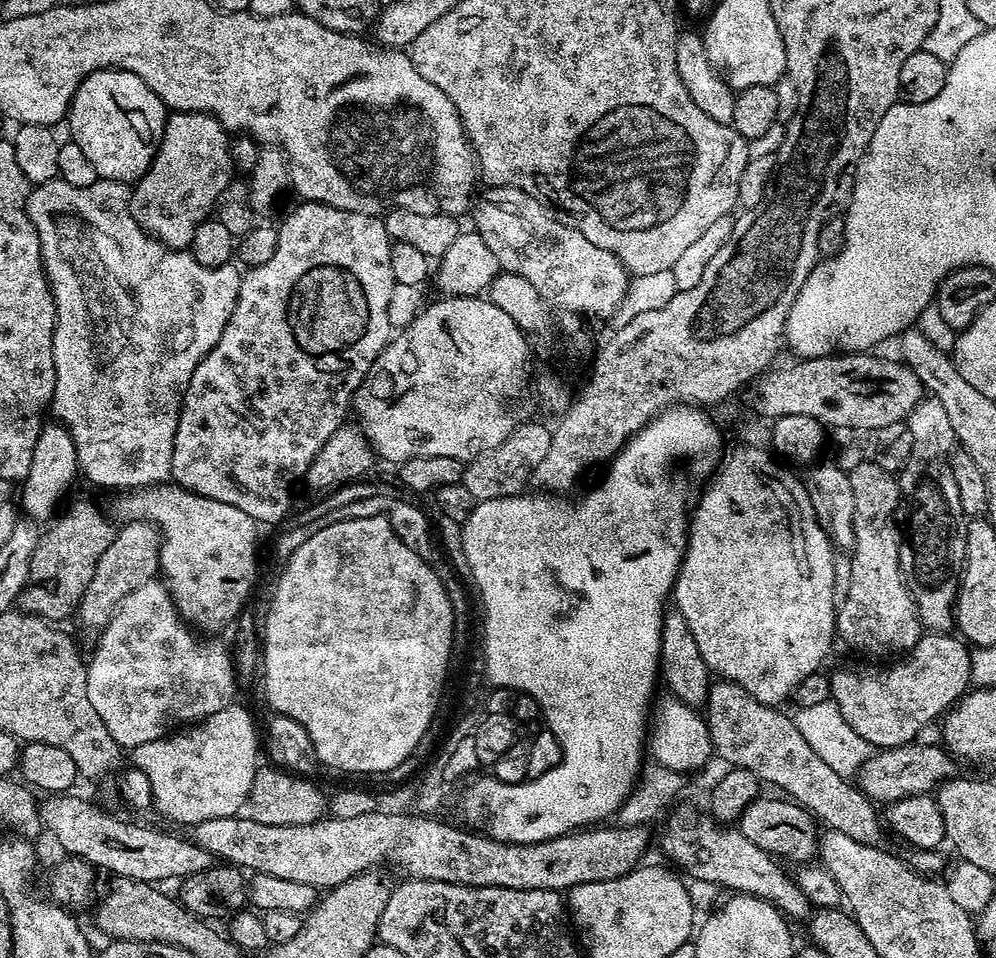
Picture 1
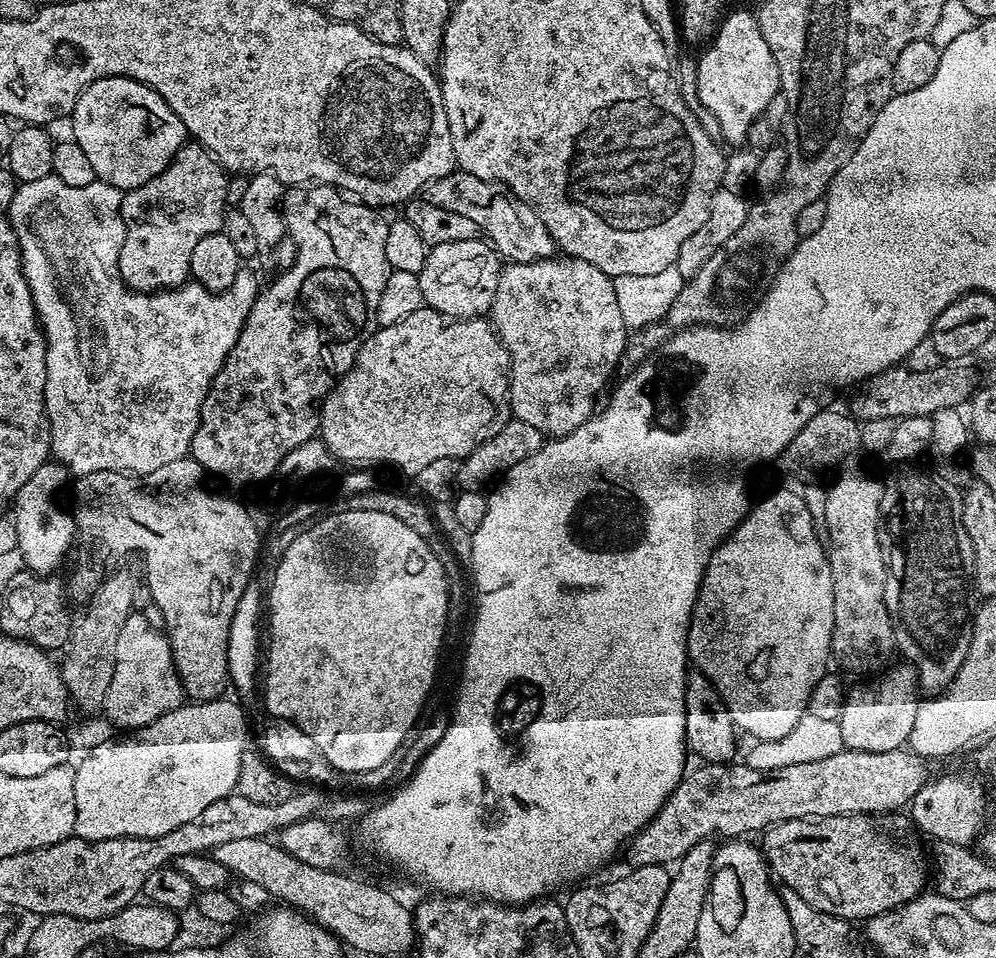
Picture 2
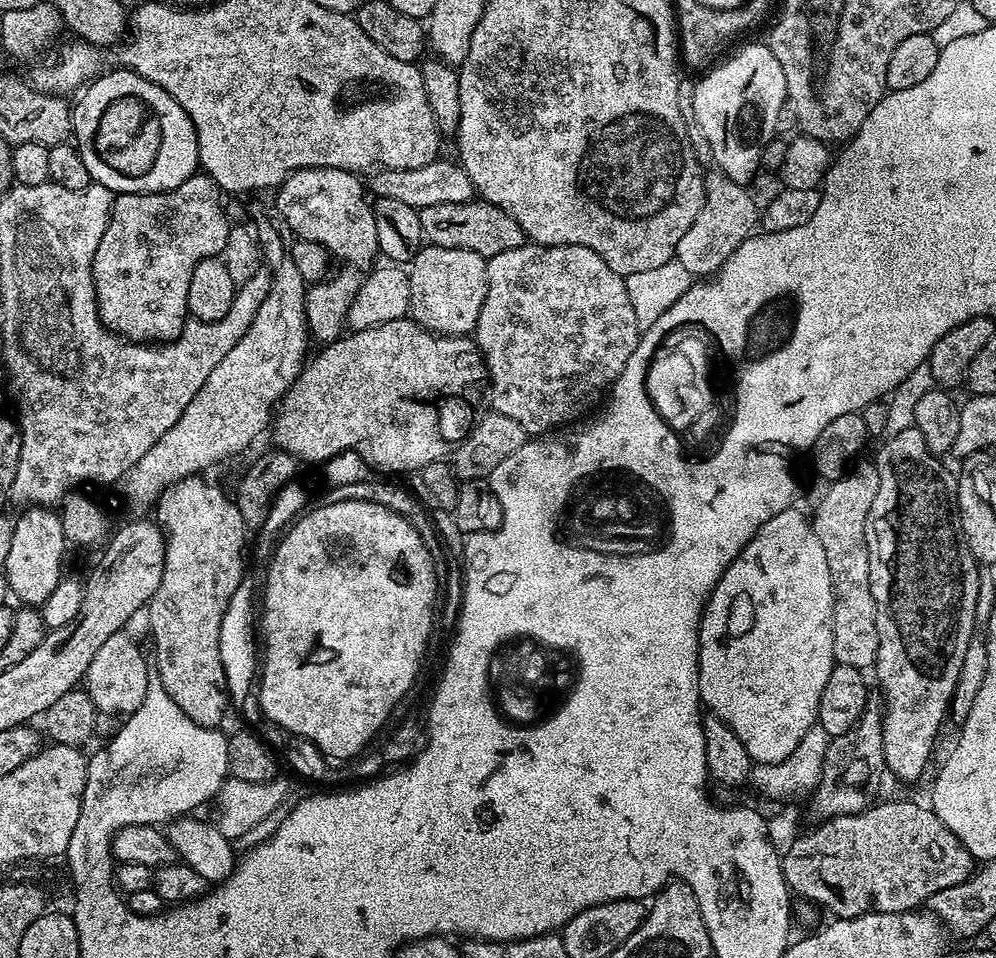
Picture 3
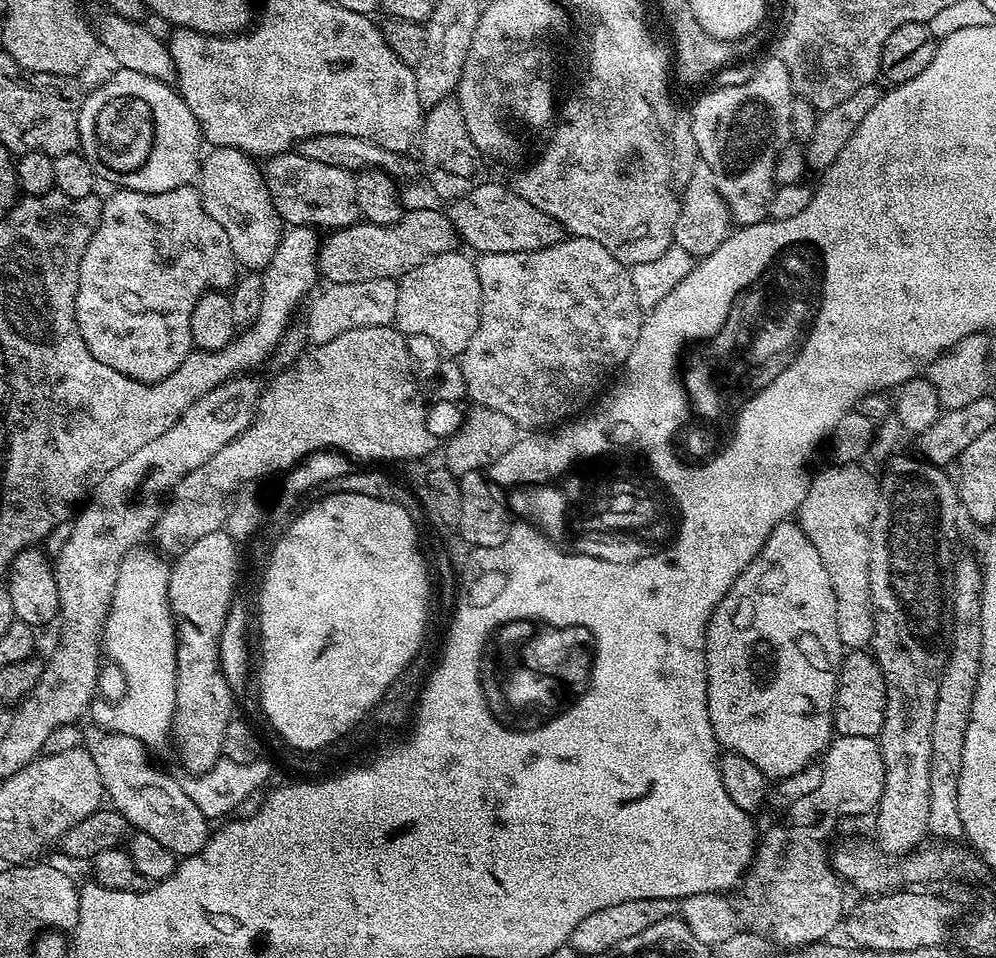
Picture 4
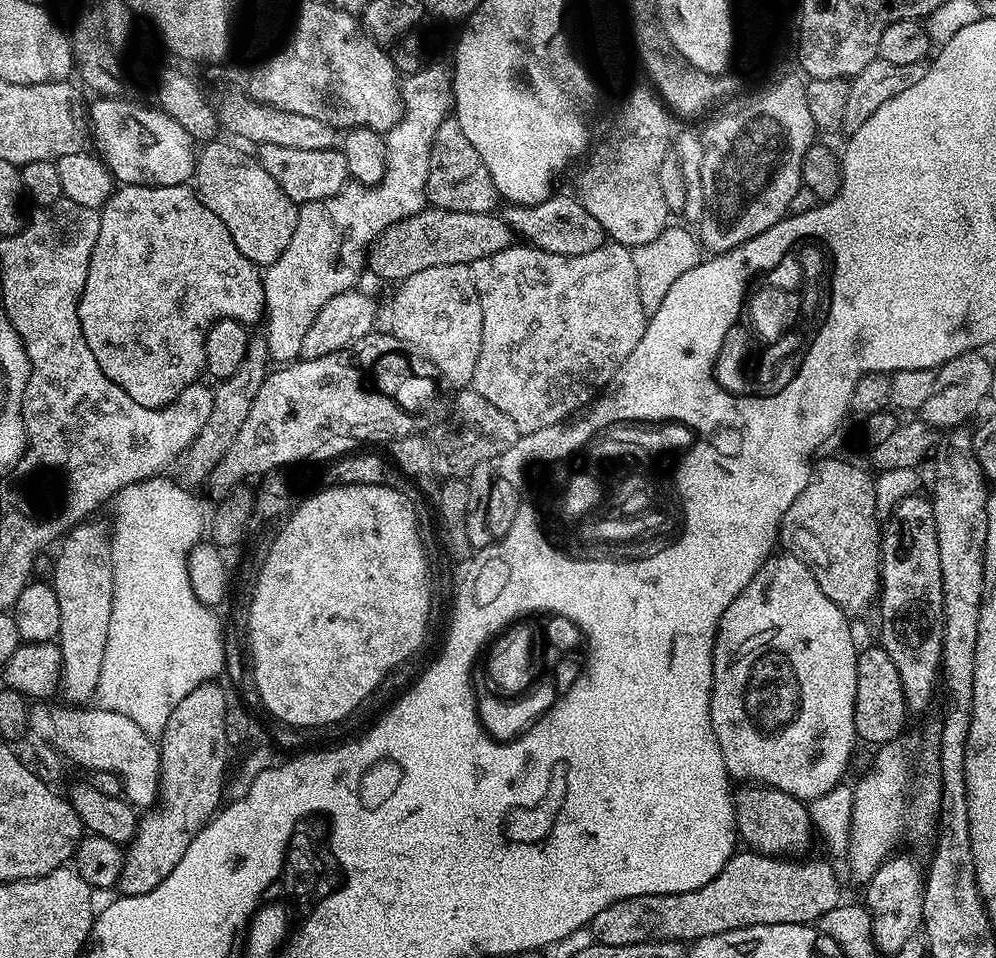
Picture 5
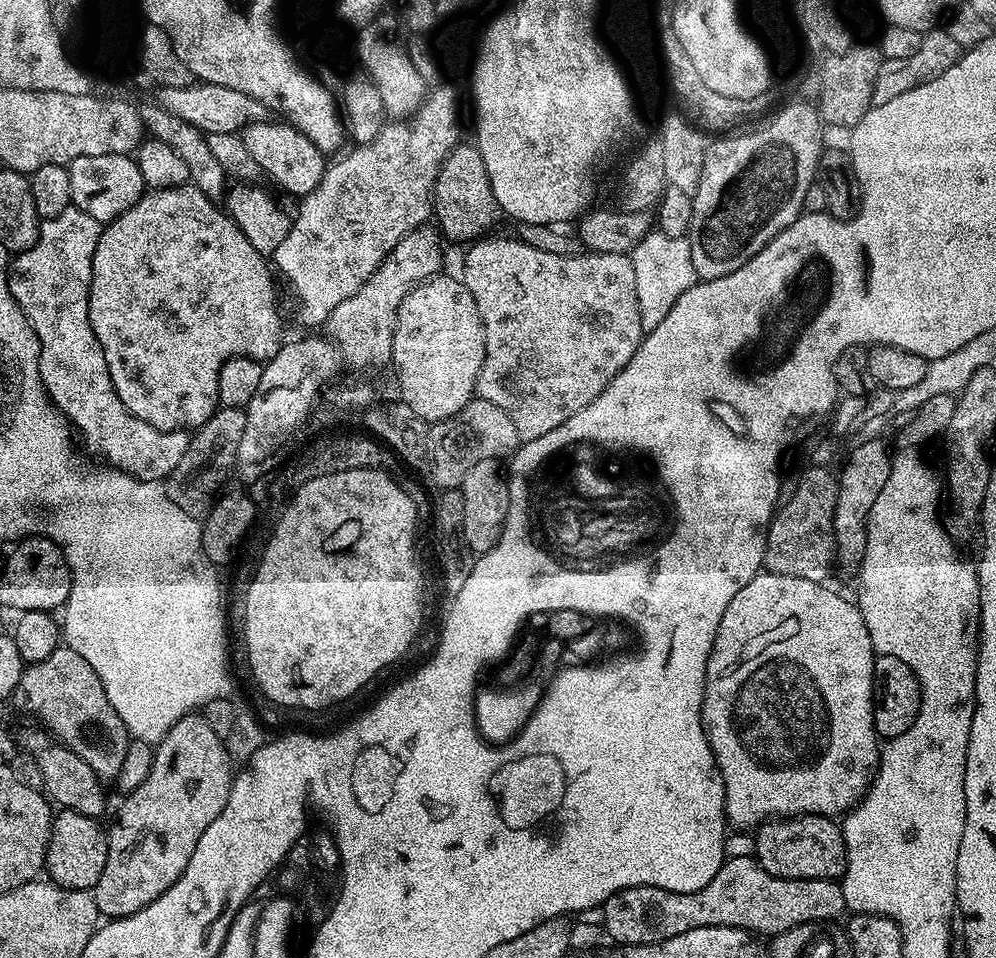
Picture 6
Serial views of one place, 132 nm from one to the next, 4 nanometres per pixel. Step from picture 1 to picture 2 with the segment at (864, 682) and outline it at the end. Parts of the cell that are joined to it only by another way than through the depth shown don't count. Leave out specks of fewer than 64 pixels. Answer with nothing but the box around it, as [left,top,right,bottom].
[839,663,922,752]

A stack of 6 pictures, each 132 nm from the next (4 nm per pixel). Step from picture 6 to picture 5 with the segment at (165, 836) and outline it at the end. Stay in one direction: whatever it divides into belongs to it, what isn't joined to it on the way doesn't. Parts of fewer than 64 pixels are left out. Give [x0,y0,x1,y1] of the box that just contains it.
[118,682,230,896]

